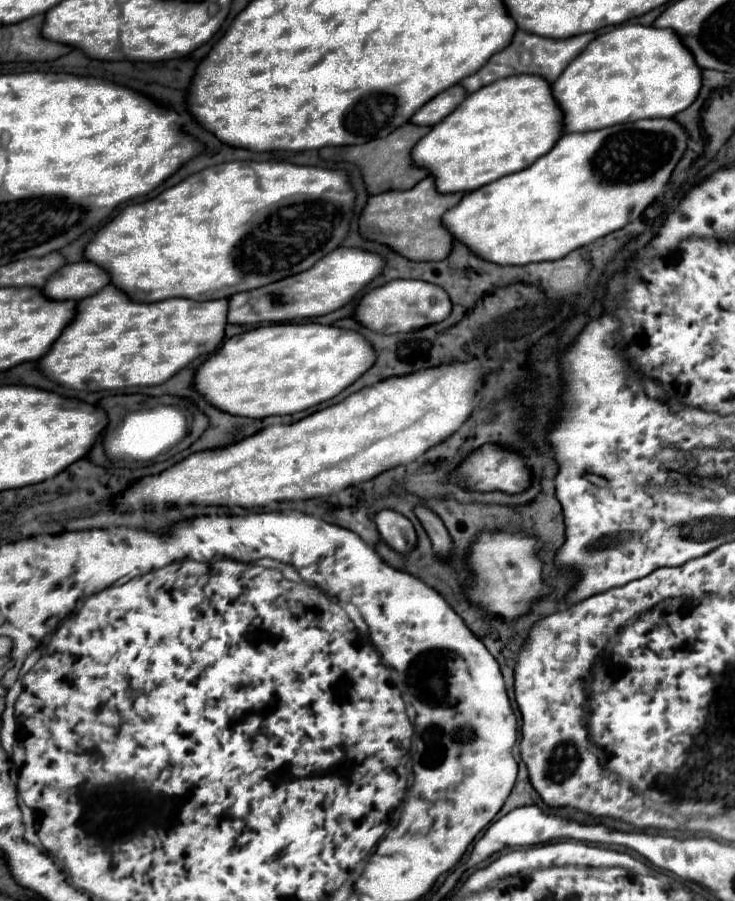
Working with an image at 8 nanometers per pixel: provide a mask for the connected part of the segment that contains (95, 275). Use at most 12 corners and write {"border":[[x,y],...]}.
{"border":[[91,261],[65,265],[45,283],[51,297],[85,299],[109,283]]}

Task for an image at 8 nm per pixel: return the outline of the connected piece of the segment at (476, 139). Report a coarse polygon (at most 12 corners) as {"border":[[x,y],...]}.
{"border":[[539,75],[467,97],[413,149],[443,193],[517,173],[565,135]]}

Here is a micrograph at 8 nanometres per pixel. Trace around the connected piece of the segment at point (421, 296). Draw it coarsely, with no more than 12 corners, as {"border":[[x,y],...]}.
{"border":[[397,279],[365,293],[353,317],[391,335],[451,313],[443,287]]}

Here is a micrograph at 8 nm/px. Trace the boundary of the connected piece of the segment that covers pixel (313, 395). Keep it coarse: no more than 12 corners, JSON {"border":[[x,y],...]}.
{"border":[[323,323],[263,325],[197,369],[211,405],[253,419],[333,399],[375,349]]}

